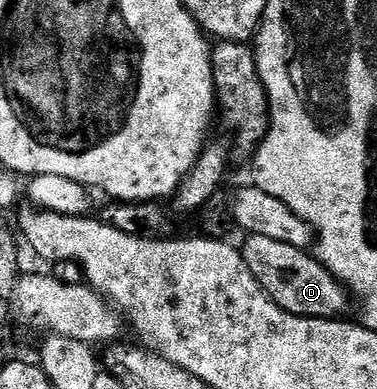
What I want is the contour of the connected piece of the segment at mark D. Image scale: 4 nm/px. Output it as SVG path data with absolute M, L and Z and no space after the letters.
M250 235L240 245L244 263L248 263L248 271L256 275L260 287L284 311L297 317L328 317L338 319L346 309L347 286L336 280L324 268L317 256L305 249L288 247L288 243L276 243L276 239L268 239L268 235Z

